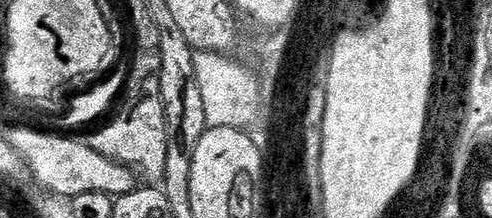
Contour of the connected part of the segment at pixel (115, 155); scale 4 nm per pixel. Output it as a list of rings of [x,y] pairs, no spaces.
[[[152,97],[141,100],[128,115],[113,120],[108,127],[101,128],[96,135],[86,136],[85,142],[114,163],[123,163],[142,178],[144,175],[147,178],[144,180],[162,180],[167,152],[167,126],[162,99]]]

